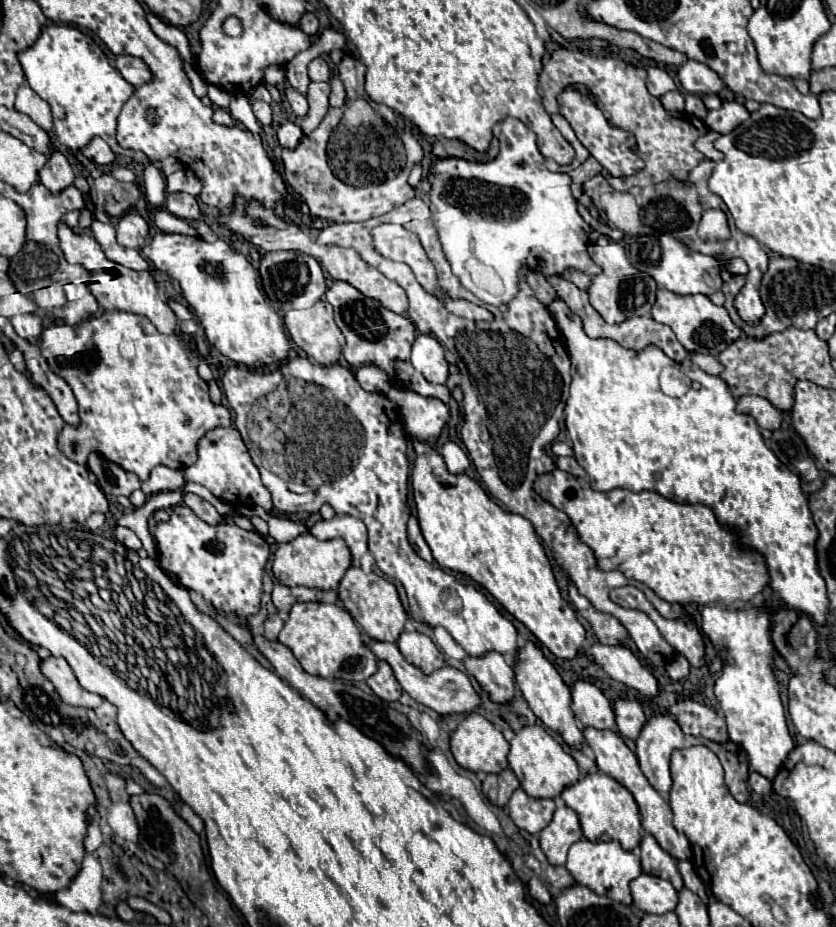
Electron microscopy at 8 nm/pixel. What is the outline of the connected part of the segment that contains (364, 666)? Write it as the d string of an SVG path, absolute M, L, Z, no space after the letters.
M296 603L290 611L290 619L278 635L278 641L286 645L310 675L342 681L366 681L376 673L376 657L364 645L362 633L348 611L328 603Z

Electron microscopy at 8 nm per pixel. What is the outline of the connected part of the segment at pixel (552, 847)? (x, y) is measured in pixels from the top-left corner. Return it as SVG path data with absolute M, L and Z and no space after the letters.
M558 807L552 821L540 831L540 847L550 865L564 865L572 843L582 839L578 815L570 807Z

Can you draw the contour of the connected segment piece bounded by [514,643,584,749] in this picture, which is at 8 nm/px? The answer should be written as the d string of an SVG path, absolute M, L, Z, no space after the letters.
M526 643L526 647L520 649L520 653L516 657L514 669L516 669L516 683L518 683L524 699L528 701L530 709L534 711L534 715L540 717L546 727L550 727L552 731L562 735L562 739L570 747L582 749L584 735L576 727L576 719L574 719L574 713L570 709L570 689L566 687L566 683L562 681L558 671L552 667L552 663L542 655L542 651L534 643Z

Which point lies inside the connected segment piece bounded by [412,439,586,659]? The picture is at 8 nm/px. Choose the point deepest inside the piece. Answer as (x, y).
(468, 532)

